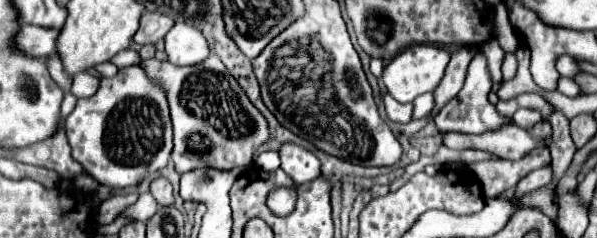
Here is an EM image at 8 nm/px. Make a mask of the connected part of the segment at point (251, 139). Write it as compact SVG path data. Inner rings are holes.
M209 55L203 63L193 67L177 67L169 61L157 59L147 59L141 65L151 81L169 97L175 143L171 157L179 173L197 167L235 169L251 165L257 147L269 139L267 121L247 99L245 91L235 83L229 71L225 71L225 65L217 55Z

